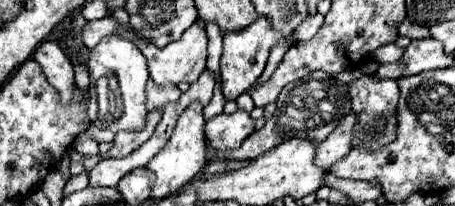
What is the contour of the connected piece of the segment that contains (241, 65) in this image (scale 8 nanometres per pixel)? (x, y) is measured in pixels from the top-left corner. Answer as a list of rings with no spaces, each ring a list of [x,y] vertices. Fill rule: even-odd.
[[[258,16],[244,30],[224,34],[224,52],[222,52],[222,58],[220,58],[220,74],[222,74],[222,92],[224,92],[226,100],[238,98],[260,78],[260,74],[266,68],[268,54],[270,54],[272,46],[276,46],[280,40],[296,42],[296,34],[294,32],[290,32],[290,34],[278,32],[266,16]]]

